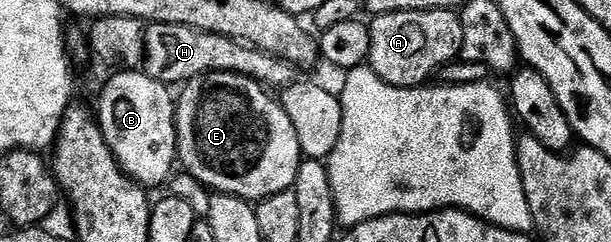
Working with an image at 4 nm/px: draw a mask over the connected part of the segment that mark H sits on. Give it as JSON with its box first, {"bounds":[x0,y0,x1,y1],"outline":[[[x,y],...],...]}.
{"bounds":[143,23,294,89],"outline":[[[149,23],[145,28],[145,57],[143,70],[155,81],[166,85],[184,85],[189,80],[212,71],[234,71],[257,80],[266,88],[284,89],[294,82],[294,64],[276,59],[258,47],[247,47],[215,33],[200,31],[178,23]]]}

